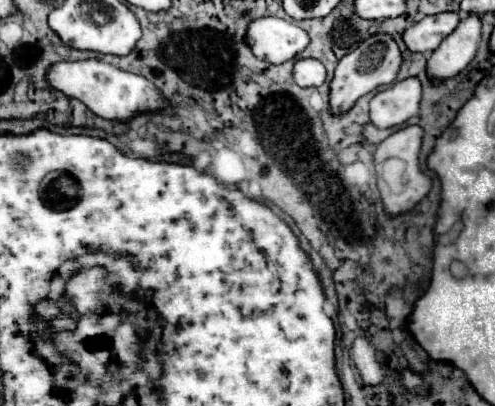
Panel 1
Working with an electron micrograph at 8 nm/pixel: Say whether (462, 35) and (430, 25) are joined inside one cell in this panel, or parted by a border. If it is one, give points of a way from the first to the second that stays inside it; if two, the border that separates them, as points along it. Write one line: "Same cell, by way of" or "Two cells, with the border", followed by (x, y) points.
Two cells, with the border (428, 56), (437, 50), (441, 42), (457, 28), (461, 16)

